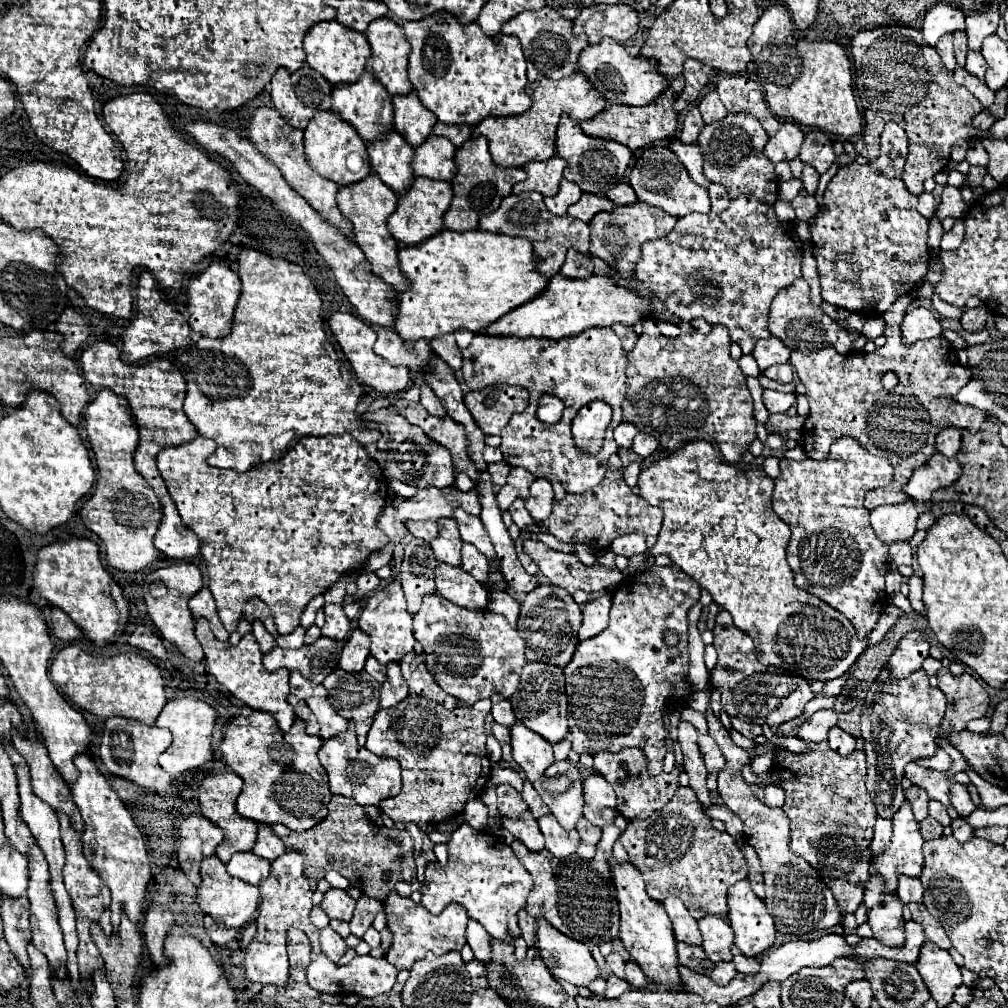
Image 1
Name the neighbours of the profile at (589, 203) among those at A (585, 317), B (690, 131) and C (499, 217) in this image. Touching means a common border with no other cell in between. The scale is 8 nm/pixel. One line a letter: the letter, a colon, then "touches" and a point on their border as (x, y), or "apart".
A: apart
B: apart
C: touches (577, 218)

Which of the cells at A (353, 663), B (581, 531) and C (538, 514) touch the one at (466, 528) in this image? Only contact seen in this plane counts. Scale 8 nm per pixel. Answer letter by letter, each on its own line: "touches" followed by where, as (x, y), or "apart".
A: apart
B: apart
C: apart

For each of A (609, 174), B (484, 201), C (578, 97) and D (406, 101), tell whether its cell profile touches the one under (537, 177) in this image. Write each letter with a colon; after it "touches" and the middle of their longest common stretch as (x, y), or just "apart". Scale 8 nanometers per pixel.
A: touches (565, 164)
B: touches (519, 181)
C: touches (538, 159)
D: apart

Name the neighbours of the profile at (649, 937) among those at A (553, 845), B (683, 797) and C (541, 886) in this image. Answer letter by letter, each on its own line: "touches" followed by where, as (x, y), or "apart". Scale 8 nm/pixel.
A: apart
B: touches (644, 881)
C: touches (615, 894)

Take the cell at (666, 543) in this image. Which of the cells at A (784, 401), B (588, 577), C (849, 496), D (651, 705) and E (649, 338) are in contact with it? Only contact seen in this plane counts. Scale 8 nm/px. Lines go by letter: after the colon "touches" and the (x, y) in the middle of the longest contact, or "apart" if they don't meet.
A: apart
B: apart
C: touches (788, 543)
D: touches (688, 575)
E: touches (729, 461)

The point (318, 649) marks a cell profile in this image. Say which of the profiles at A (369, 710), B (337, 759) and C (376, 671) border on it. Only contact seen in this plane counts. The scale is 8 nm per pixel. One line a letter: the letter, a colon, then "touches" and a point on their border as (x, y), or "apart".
A: touches (328, 674)
B: apart
C: apart

